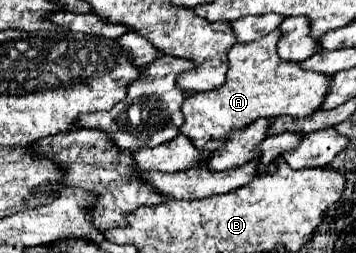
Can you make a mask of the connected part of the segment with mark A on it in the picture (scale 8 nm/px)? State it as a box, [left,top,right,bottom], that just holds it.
[179,29,329,153]

